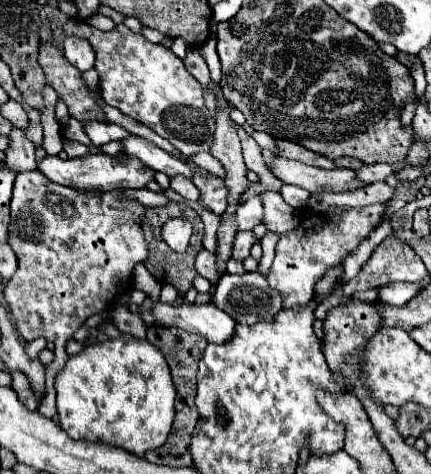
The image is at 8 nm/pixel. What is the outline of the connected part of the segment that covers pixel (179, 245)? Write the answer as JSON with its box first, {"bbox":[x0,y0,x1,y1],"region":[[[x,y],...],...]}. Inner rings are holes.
{"bbox":[161,217,191,251],"region":[[[183,217],[167,219],[161,227],[161,239],[167,241],[167,245],[173,251],[185,251],[189,245],[189,237],[191,237],[191,223]]]}

